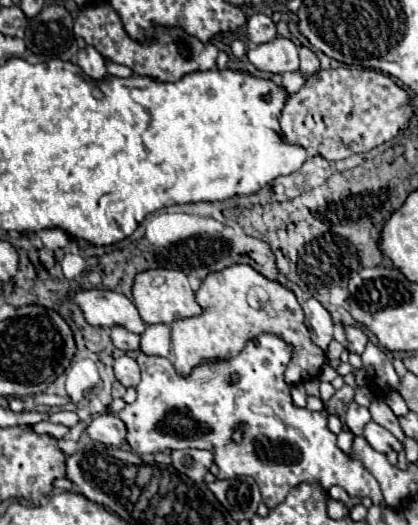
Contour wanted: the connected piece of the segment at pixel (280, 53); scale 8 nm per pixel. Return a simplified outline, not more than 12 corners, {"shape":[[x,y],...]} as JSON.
{"shape":[[286,37],[248,49],[260,71],[298,69],[298,47]]}

